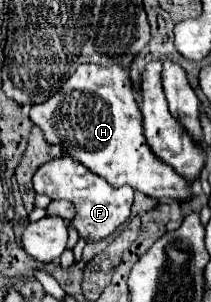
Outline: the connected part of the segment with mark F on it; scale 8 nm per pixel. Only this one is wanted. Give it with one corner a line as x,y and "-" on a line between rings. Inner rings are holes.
68,155
60,157
60,159
52,159
36,171
34,191
44,193
50,199
72,201
76,207
76,217
70,225
80,233
80,237
88,237
90,241
98,241
102,237
108,237
114,229
118,229
128,219
132,199
134,199
132,187
128,187
128,185
112,187
100,175
92,173
88,167
80,165
78,161
70,159

